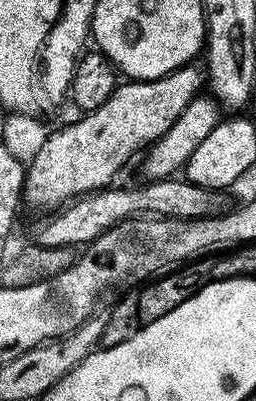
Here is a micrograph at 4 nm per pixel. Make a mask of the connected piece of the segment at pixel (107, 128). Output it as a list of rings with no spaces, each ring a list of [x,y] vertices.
[[[187,66],[156,80],[146,82],[127,81],[117,85],[112,96],[95,112],[81,115],[78,121],[54,132],[51,131],[40,151],[27,165],[24,179],[23,203],[40,210],[55,211],[70,201],[109,187],[114,176],[123,168],[130,156],[140,148],[152,146],[178,120],[182,110],[201,95],[206,76],[196,66]]]

